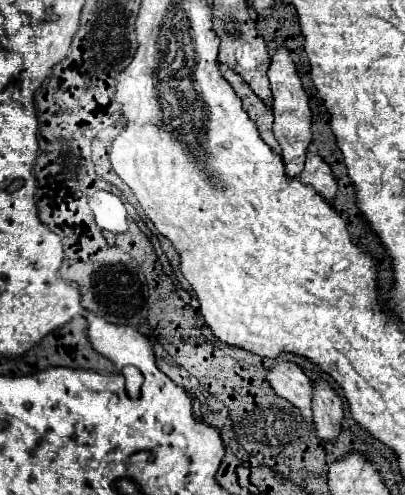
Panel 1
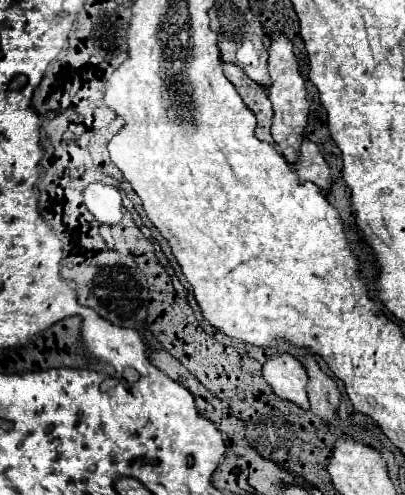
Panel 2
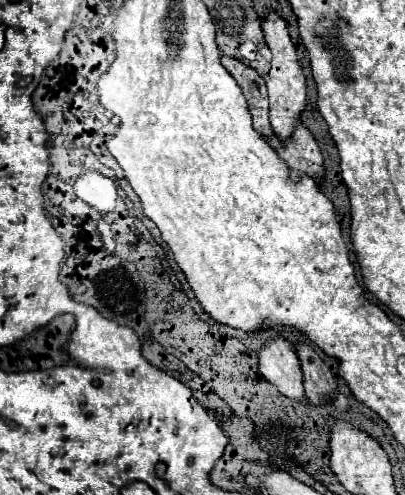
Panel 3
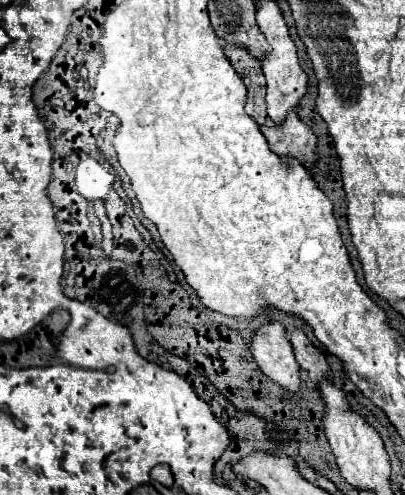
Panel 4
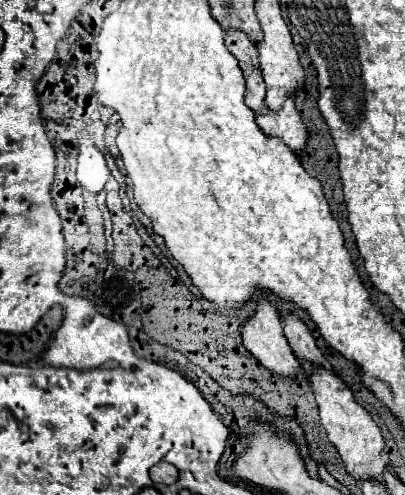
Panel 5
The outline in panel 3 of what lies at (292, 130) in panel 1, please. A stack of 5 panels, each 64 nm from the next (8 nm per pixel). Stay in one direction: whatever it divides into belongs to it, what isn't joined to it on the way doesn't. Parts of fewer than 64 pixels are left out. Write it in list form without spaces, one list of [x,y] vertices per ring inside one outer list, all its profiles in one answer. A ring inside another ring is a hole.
[[[270,12],[266,18],[262,18],[262,32],[264,32],[266,44],[272,50],[272,66],[266,80],[268,100],[270,100],[270,124],[272,124],[272,130],[278,132],[282,140],[286,140],[288,134],[292,134],[292,128],[298,122],[300,112],[306,106],[306,76],[298,64],[296,46],[292,44],[286,22],[280,18],[280,14]]]

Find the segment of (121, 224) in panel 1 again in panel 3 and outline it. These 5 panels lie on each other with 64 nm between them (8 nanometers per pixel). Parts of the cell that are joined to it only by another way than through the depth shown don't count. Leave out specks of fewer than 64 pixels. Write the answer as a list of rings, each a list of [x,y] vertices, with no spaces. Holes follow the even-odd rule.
[[[92,168],[82,170],[80,178],[74,184],[74,190],[76,190],[78,198],[82,198],[86,204],[94,206],[102,214],[110,212],[118,198],[116,182]]]

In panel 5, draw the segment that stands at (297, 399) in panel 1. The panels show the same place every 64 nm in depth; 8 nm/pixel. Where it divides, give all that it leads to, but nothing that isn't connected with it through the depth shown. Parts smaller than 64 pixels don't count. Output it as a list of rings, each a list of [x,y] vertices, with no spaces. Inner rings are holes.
[[[264,294],[256,300],[256,310],[242,322],[240,336],[242,336],[242,344],[248,348],[248,352],[252,352],[252,356],[256,356],[258,362],[264,364],[268,370],[272,370],[276,374],[284,374],[284,376],[296,376],[298,374],[300,360],[290,350],[290,344],[282,332],[282,322],[280,322],[278,310],[274,308],[274,304]]]

